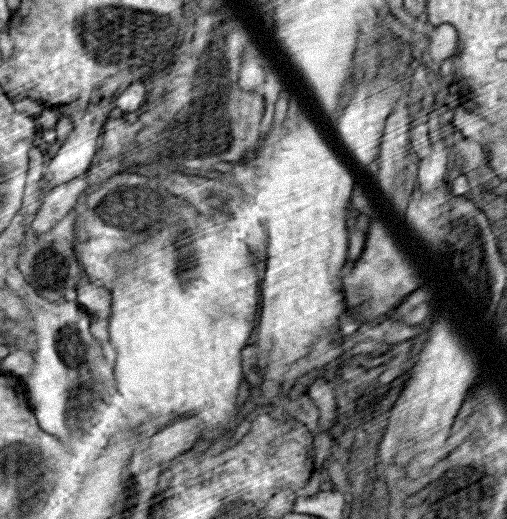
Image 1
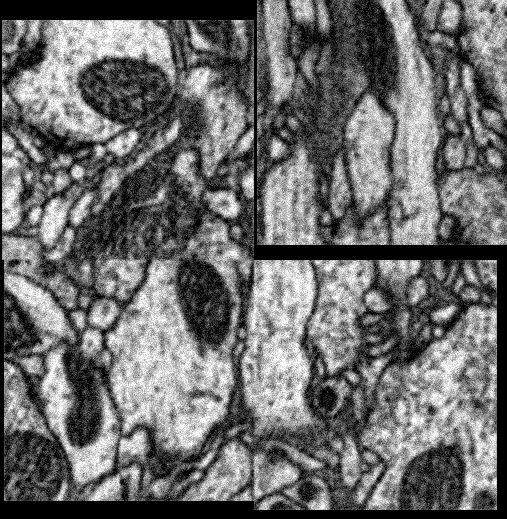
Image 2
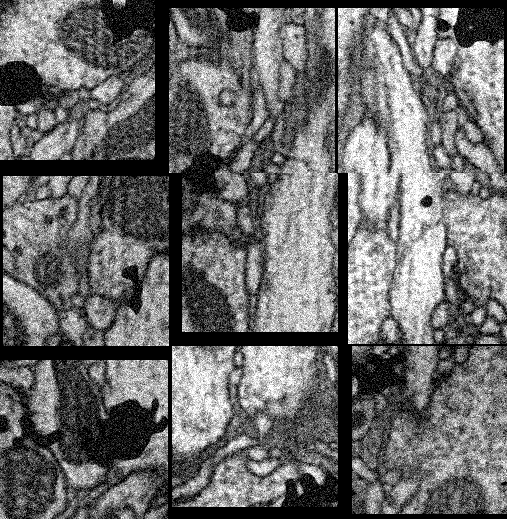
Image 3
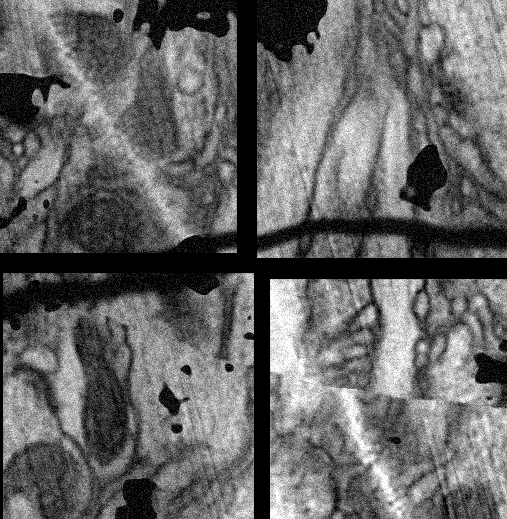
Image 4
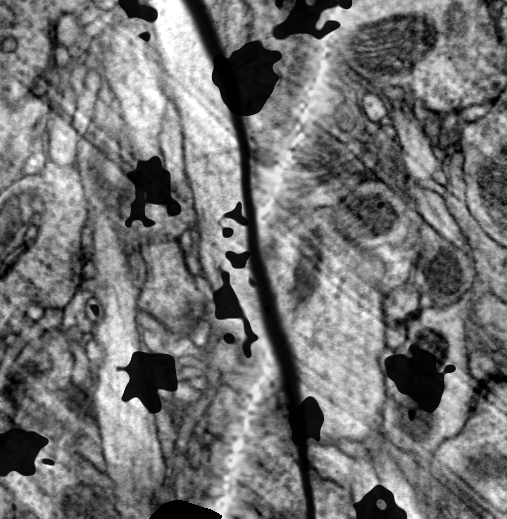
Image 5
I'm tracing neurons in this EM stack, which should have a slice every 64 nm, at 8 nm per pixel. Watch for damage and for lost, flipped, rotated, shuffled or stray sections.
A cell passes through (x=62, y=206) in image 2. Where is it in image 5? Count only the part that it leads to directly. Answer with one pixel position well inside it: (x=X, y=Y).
(x=417, y=153)

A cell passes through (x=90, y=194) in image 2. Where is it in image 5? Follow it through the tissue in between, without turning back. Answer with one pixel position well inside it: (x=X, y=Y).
(x=432, y=208)

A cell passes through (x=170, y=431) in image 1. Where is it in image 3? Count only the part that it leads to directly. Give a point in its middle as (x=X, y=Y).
(x=137, y=490)

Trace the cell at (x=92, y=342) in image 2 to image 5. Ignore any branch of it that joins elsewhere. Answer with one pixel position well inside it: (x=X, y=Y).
(x=396, y=335)

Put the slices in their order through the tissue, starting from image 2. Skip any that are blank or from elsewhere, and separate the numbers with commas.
2, 3, 4, 1, 5

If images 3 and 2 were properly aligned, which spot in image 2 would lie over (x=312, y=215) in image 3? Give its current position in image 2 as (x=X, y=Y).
(x=303, y=197)

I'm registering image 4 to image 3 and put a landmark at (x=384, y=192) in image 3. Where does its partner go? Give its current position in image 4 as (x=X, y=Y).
(x=356, y=200)

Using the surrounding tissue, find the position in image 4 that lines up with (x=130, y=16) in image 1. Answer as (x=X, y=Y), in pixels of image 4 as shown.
(x=75, y=20)

